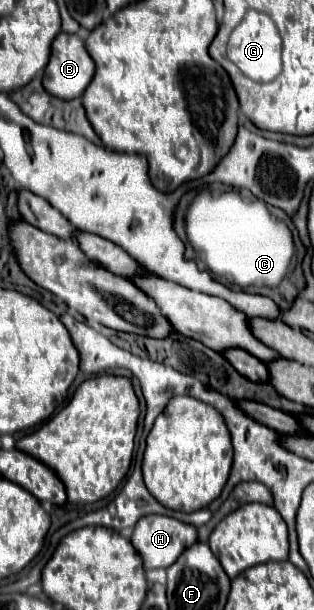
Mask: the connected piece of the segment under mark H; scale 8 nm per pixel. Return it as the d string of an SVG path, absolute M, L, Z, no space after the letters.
M157 514L141 518L131 534L131 544L139 552L145 570L169 568L193 542L197 542L195 526Z

